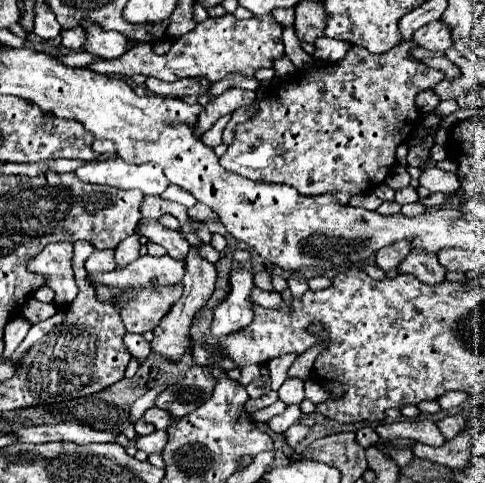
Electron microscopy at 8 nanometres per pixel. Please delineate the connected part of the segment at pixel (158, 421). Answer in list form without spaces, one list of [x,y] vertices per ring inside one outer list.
[[[151,408],[151,410],[147,410],[145,414],[143,414],[143,418],[147,420],[147,422],[151,422],[157,430],[163,430],[163,432],[167,432],[167,428],[169,426],[173,426],[173,416],[169,416],[165,410],[161,410],[161,408]]]

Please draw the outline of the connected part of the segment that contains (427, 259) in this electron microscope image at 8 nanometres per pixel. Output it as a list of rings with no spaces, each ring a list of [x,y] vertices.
[[[411,250],[397,270],[417,276],[425,284],[437,284],[445,280],[445,268],[439,264],[435,254],[425,254],[425,250]]]

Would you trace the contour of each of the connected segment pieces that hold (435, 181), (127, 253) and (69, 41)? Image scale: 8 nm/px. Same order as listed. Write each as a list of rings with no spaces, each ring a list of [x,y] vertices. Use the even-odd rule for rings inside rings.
[[[427,166],[421,176],[419,176],[419,184],[431,192],[443,192],[443,194],[451,194],[459,190],[459,178],[457,174],[439,170],[435,166]]]
[[[135,232],[115,248],[117,268],[123,268],[123,266],[127,266],[127,264],[131,264],[133,260],[139,258],[139,238],[141,238],[141,232]]]
[[[81,26],[71,28],[71,30],[61,30],[61,46],[69,48],[69,50],[81,50],[83,42],[85,42],[85,32]]]

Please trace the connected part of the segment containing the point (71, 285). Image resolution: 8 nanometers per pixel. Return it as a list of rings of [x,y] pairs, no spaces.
[[[69,242],[47,244],[43,252],[37,254],[27,266],[29,272],[43,274],[49,280],[47,286],[55,290],[55,304],[63,308],[67,308],[69,302],[77,296],[71,256],[73,256],[73,244]]]

